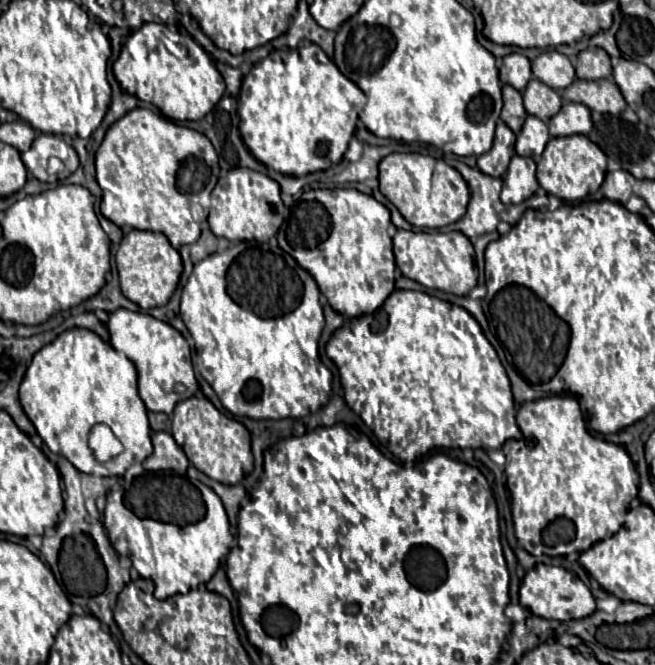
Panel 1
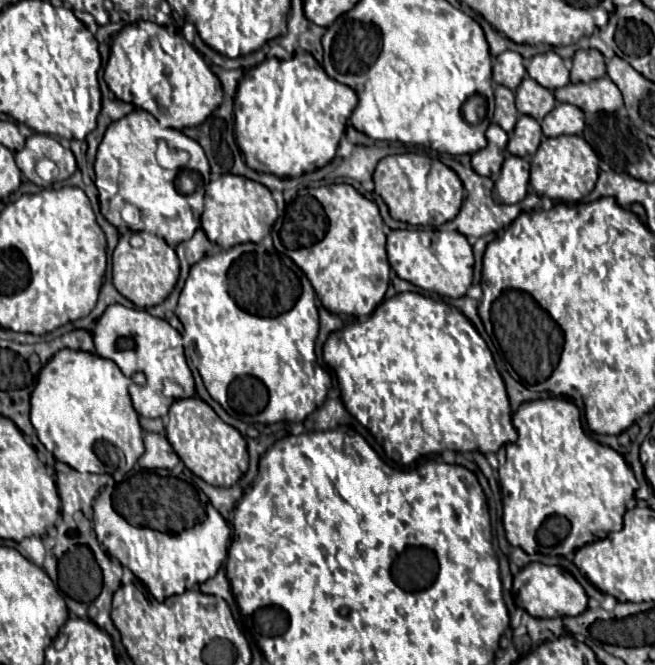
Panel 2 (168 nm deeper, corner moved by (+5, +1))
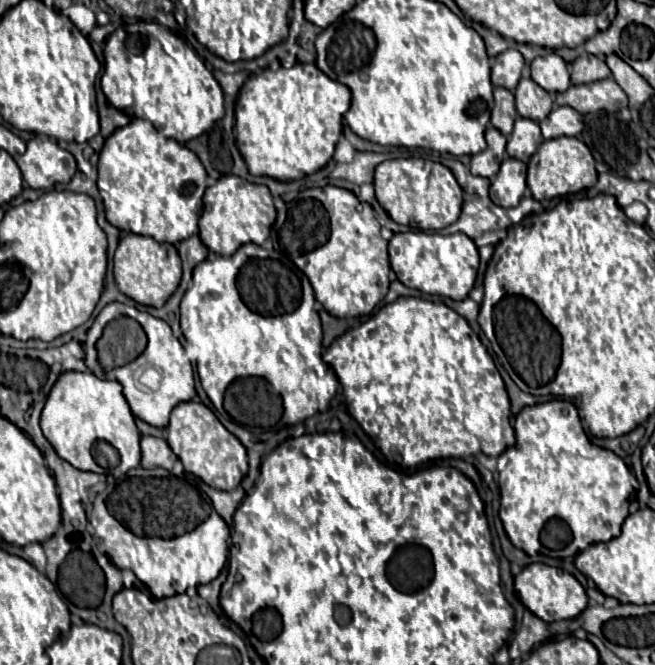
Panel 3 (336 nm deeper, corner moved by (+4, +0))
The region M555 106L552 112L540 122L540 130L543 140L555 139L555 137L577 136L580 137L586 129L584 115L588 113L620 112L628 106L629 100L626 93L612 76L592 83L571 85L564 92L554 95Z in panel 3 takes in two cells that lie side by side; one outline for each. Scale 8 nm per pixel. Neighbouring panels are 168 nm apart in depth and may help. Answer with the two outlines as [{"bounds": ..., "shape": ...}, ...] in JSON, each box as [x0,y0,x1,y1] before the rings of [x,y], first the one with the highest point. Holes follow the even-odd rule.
[{"bounds":[554,76,629,115],"shape":[[[612,76],[592,83],[571,85],[566,91],[555,94],[554,100],[555,106],[570,106],[583,115],[588,113],[620,112],[629,104],[628,96]]]},{"bounds":[540,106,585,140],"shape":[[[554,106],[546,119],[540,122],[543,140],[563,136],[580,137],[585,129],[584,115],[570,106]]]}]

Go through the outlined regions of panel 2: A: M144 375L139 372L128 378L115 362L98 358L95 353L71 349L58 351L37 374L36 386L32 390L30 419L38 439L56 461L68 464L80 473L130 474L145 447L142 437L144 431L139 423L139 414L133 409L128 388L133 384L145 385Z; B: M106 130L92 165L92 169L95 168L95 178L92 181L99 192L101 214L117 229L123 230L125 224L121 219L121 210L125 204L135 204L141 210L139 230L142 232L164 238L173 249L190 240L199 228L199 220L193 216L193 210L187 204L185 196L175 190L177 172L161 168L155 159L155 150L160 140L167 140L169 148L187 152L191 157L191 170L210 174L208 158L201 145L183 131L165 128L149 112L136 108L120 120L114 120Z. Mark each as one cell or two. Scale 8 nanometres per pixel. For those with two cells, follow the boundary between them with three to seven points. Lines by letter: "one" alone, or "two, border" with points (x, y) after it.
A: one
B: one

